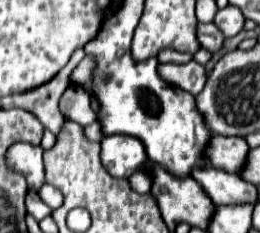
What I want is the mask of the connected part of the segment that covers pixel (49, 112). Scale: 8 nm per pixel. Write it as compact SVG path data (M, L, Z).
M76 50L74 56L70 58L70 62L50 82L46 82L34 90L22 92L22 110L34 114L54 136L58 136L64 126L64 118L58 110L60 94L72 84L70 74L80 64L82 58L84 58L84 50Z

